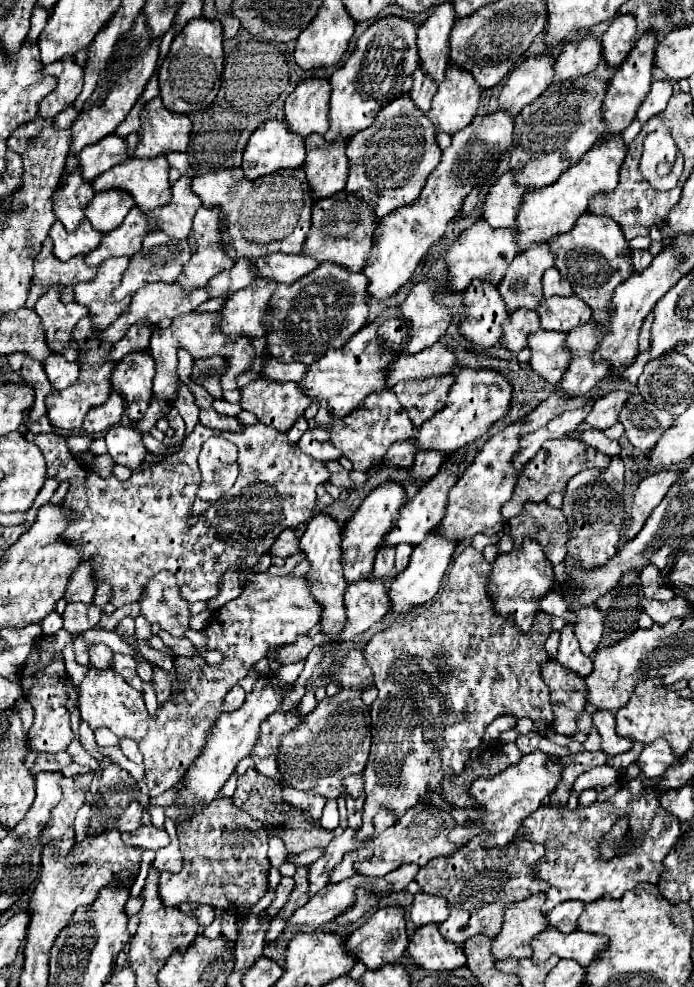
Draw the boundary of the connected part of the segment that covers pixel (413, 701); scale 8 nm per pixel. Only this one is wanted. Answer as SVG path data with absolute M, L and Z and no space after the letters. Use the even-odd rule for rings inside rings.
M467 546L453 562L449 570L449 580L441 588L441 594L427 606L423 614L419 614L413 622L393 624L385 632L375 634L373 640L365 646L363 654L373 670L375 686L379 690L379 696L371 706L373 742L367 766L363 770L367 798L363 806L363 826L357 830L357 838L365 844L363 848L347 854L341 860L341 864L331 872L331 884L353 876L355 862L371 858L373 816L381 806L391 808L397 818L401 818L403 812L413 808L419 802L419 796L429 796L437 806L445 810L451 808L447 802L443 802L439 794L429 794L427 784L439 784L443 776L449 776L453 772L451 768L461 774L463 764L469 760L469 752L473 748L479 748L487 724L491 724L497 716L509 714L513 718L531 718L533 732L541 736L547 736L551 732L553 710L549 704L549 688L547 684L543 684L541 678L541 666L549 660L545 640L551 632L551 616L537 612L535 624L529 632L521 632L515 624L509 624L505 618L497 616L485 590L487 572L491 572L491 564L485 560L483 552ZM467 622L471 622L471 640L465 640L469 634Z

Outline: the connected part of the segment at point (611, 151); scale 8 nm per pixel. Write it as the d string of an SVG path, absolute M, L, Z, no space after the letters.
M611 136L599 144L595 144L579 164L567 168L567 172L561 174L561 178L551 184L549 188L539 188L539 190L529 190L525 194L525 202L519 206L515 226L513 230L517 232L515 242L519 252L535 246L535 244L545 244L549 238L557 234L565 234L573 228L577 218L587 210L589 198L595 196L595 192L611 192L617 186L619 180L619 168L623 164L627 148L621 140L621 136Z

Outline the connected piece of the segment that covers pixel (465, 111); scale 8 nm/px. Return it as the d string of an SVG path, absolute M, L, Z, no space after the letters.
M451 66L433 96L433 106L429 110L429 120L435 124L437 132L455 134L471 124L479 106L481 88L469 72Z

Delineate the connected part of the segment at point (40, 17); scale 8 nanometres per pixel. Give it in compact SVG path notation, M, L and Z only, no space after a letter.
M35 4L35 12L33 12L33 18L31 18L31 30L29 30L29 34L26 37L26 41L29 44L35 43L37 38L39 38L41 30L45 28L47 16L49 16L49 12L45 8L41 8L39 4Z

